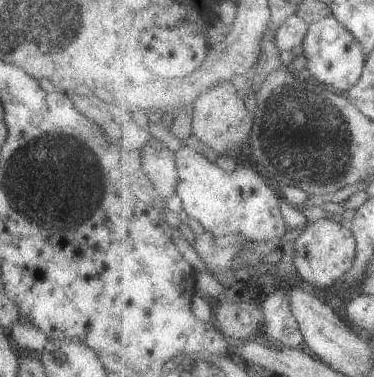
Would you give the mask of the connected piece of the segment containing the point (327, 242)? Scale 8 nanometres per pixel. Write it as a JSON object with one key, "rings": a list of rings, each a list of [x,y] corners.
{"rings":[[[341,219],[312,221],[296,237],[295,266],[302,281],[309,281],[318,289],[332,289],[355,266],[358,242],[351,225]]]}

